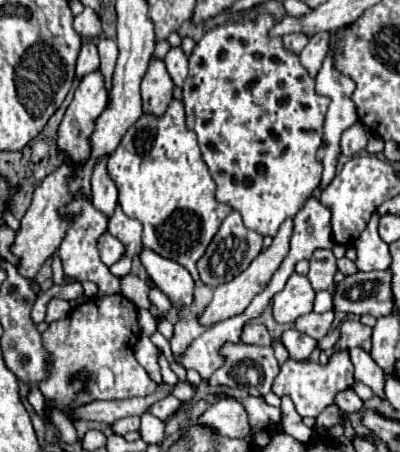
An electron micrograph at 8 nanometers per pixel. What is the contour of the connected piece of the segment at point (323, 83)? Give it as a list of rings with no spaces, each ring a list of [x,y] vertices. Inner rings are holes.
[[[331,51],[327,53],[319,73],[317,73],[317,85],[315,85],[315,91],[319,95],[327,95],[331,97],[331,105],[329,105],[329,111],[327,111],[327,117],[325,117],[325,135],[323,135],[323,141],[325,141],[325,147],[319,149],[319,155],[317,159],[323,163],[323,181],[321,181],[321,189],[335,177],[335,163],[337,163],[337,157],[341,155],[339,151],[339,137],[345,129],[349,129],[351,125],[355,125],[355,121],[359,121],[357,113],[355,113],[355,103],[351,101],[351,93],[355,91],[355,83],[349,79],[349,77],[343,77],[343,73],[339,73],[335,69],[335,57],[331,57]]]

